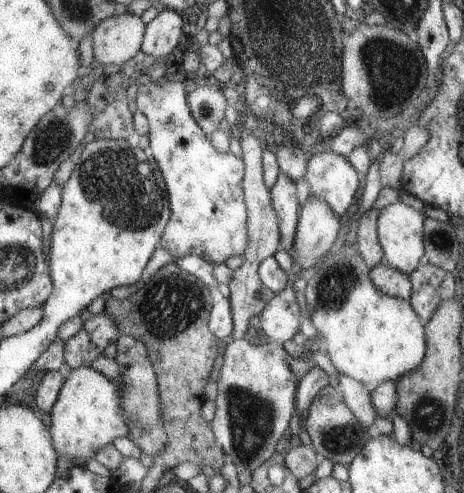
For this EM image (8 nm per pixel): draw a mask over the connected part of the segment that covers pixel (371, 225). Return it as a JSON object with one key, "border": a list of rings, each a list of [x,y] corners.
{"border":[[[371,208],[359,219],[357,230],[357,248],[368,266],[374,268],[384,261],[383,248],[378,238],[377,220],[380,210]]]}

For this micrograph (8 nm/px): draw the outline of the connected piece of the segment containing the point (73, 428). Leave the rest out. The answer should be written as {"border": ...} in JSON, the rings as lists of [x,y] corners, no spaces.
{"border":[[[88,366],[73,370],[51,412],[52,436],[60,456],[76,462],[81,458],[88,460],[116,438],[127,437],[130,430],[120,398],[124,398],[120,386],[106,374]]]}

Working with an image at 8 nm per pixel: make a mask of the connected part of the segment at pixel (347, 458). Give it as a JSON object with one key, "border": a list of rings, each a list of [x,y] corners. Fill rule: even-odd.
{"border":[[[329,384],[316,393],[303,424],[315,451],[324,458],[329,458],[333,463],[349,465],[371,439],[368,428],[364,428],[364,424],[354,416],[341,392]]]}

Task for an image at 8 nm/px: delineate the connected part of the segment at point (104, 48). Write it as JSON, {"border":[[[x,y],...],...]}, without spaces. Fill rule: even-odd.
{"border":[[[128,13],[103,20],[94,31],[97,61],[122,68],[140,51],[146,25],[138,16]]]}

